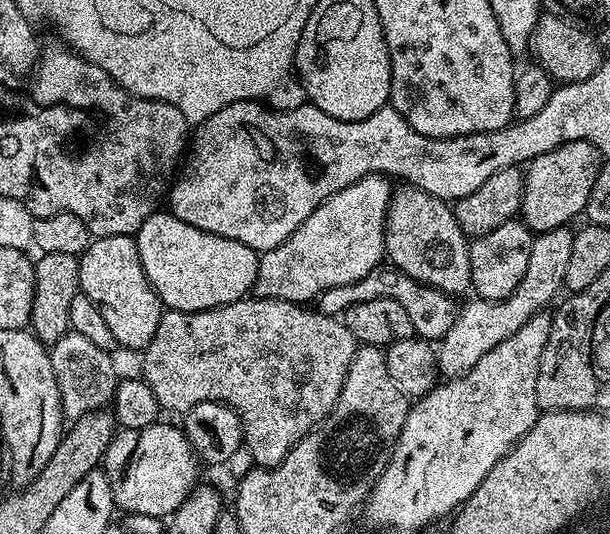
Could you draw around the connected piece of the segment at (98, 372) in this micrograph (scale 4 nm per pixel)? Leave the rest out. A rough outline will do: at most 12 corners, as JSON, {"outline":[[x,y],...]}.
{"outline":[[71,331],[51,345],[69,422],[111,406],[113,354]]}

